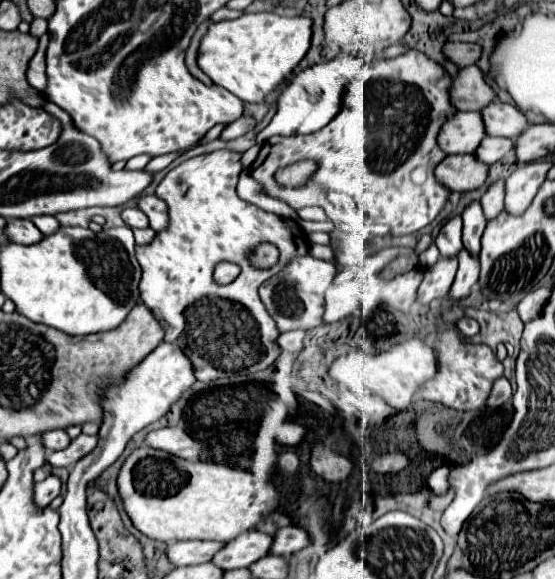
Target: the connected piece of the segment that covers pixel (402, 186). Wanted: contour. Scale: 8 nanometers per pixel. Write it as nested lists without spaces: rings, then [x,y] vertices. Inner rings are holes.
[[[411,49],[405,55],[399,55],[395,59],[377,59],[371,65],[363,65],[357,77],[347,85],[341,111],[327,127],[311,135],[271,137],[265,143],[265,147],[259,151],[249,171],[265,187],[265,191],[271,197],[287,201],[293,209],[317,205],[331,213],[325,193],[341,191],[355,197],[361,209],[375,223],[389,225],[391,235],[417,233],[441,213],[441,209],[445,207],[451,195],[451,191],[445,185],[441,185],[435,177],[435,165],[439,165],[439,161],[447,157],[443,149],[439,149],[439,143],[435,141],[435,137],[439,135],[443,121],[447,121],[447,117],[451,117],[451,113],[457,111],[457,109],[451,109],[451,101],[447,101],[447,89],[451,89],[451,77],[447,75],[445,67],[435,63],[431,57],[427,57],[425,53],[417,49]],[[305,159],[311,159],[319,165],[319,169],[315,171],[315,177],[311,177],[307,185],[301,185],[299,189],[291,189],[275,181],[275,173],[279,169],[285,169],[289,161],[305,161]]]

